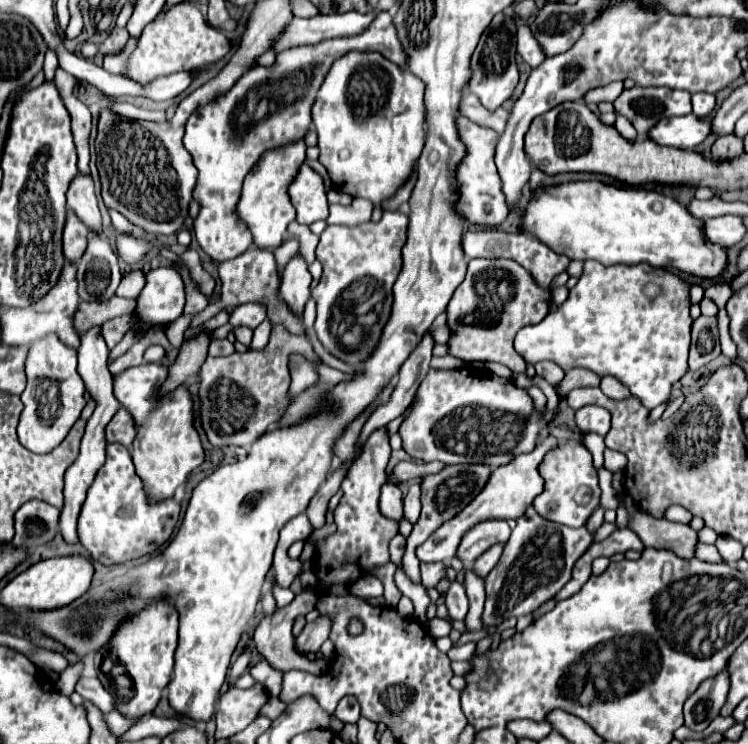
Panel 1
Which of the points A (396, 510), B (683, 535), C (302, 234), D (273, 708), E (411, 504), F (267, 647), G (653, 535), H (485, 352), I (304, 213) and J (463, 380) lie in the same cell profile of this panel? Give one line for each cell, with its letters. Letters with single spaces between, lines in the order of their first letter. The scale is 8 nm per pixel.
A
B G
C
D
E
F
H
I
J

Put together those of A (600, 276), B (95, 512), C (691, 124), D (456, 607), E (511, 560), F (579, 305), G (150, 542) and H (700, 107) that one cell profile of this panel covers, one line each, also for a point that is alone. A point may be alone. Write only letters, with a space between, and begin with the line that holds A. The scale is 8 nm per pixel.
A F
B G
C
D
E
H

